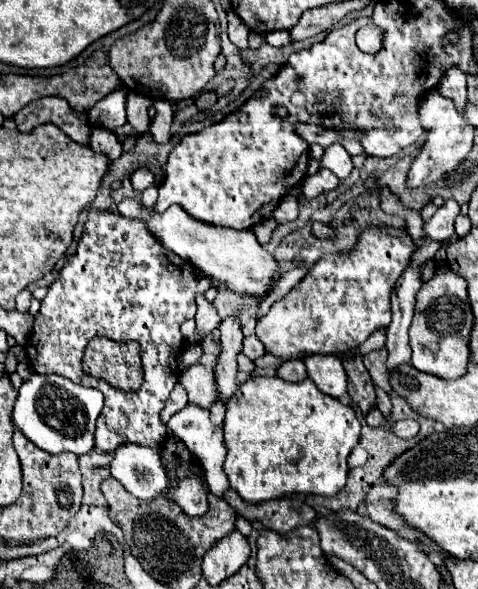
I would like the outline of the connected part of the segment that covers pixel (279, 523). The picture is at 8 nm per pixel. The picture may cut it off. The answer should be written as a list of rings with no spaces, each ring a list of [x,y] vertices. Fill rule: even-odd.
[[[232,488],[226,492],[224,498],[236,510],[236,514],[244,516],[250,522],[260,520],[264,522],[266,528],[280,532],[280,534],[286,534],[304,524],[314,524],[318,516],[318,512],[312,506],[308,506],[302,500],[294,500],[294,498],[278,498],[278,500],[270,500],[264,504],[250,504],[242,500]]]

